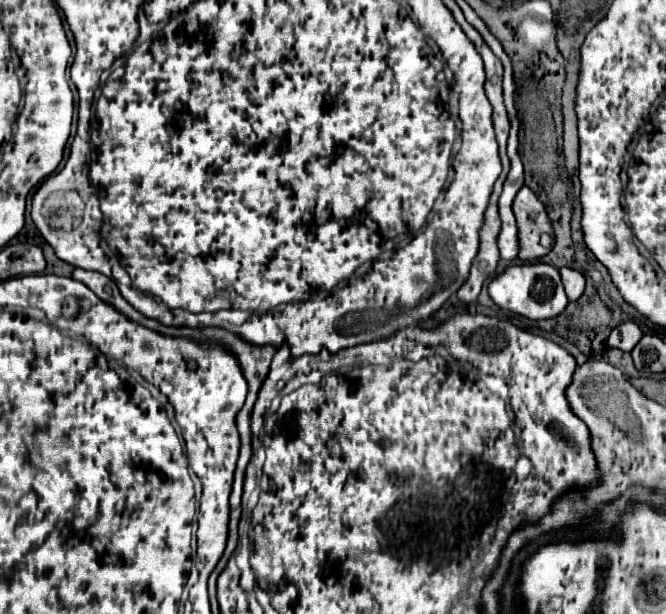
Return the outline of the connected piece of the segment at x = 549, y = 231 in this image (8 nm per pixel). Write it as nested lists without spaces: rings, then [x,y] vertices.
[[[522,187],[518,191],[514,199],[514,215],[520,231],[518,259],[524,263],[532,263],[548,255],[556,243],[556,235],[546,205],[530,187]]]

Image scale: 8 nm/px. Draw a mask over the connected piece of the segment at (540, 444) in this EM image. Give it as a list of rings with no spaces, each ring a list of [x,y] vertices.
[[[456,315],[448,319],[442,327],[434,329],[434,333],[428,333],[428,339],[424,343],[426,347],[444,345],[452,351],[454,357],[466,357],[466,361],[476,365],[478,369],[486,365],[486,371],[490,375],[498,375],[508,383],[508,399],[514,413],[514,425],[522,429],[520,447],[526,447],[526,457],[532,461],[532,471],[526,477],[526,519],[519,519],[519,525],[513,525],[514,529],[519,528],[524,522],[535,523],[540,520],[542,515],[548,513],[552,501],[566,489],[586,485],[588,481],[594,481],[598,477],[598,467],[590,449],[590,433],[586,425],[570,411],[564,397],[564,389],[570,383],[570,377],[576,367],[574,357],[564,347],[540,335],[522,331],[510,321],[500,321],[496,317],[486,315]]]

